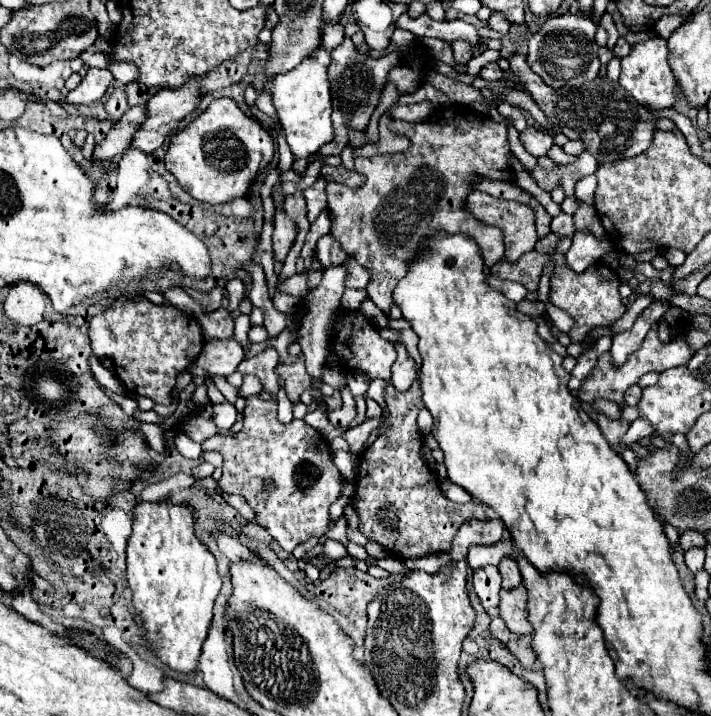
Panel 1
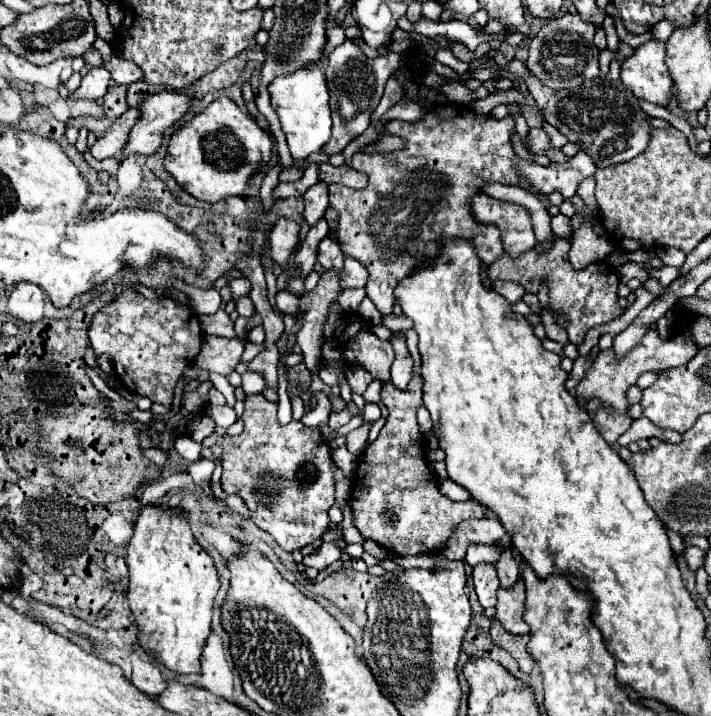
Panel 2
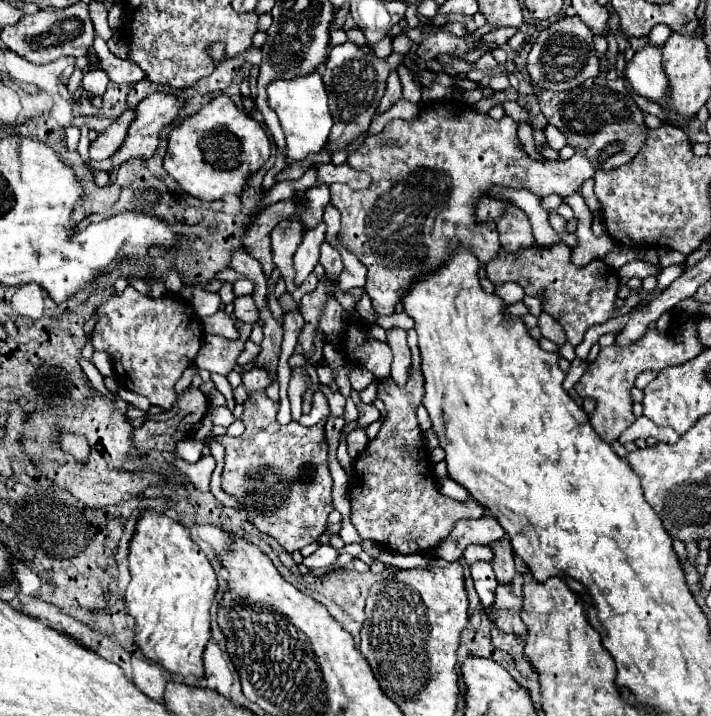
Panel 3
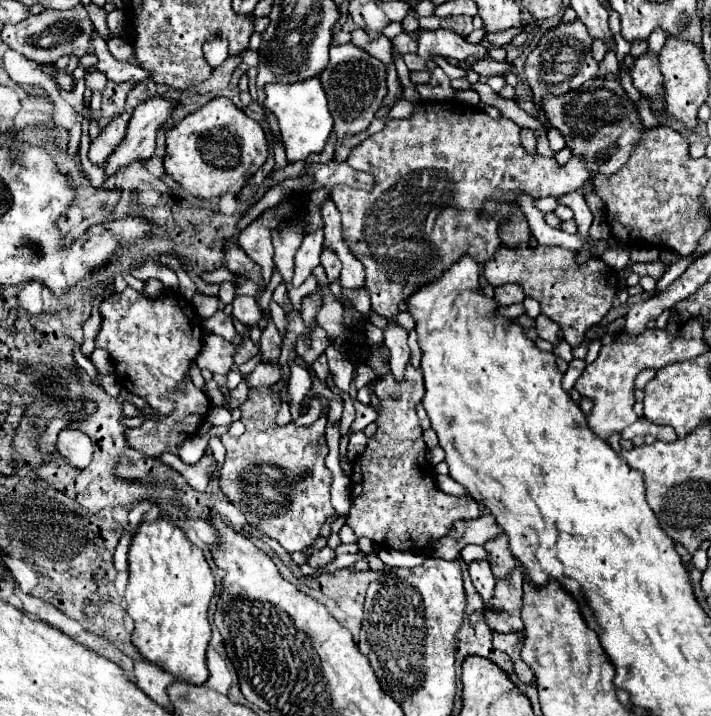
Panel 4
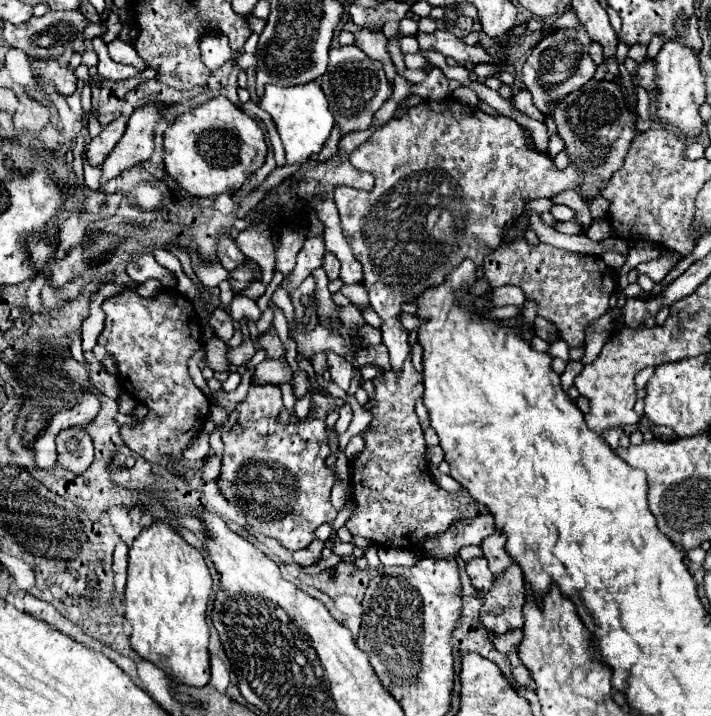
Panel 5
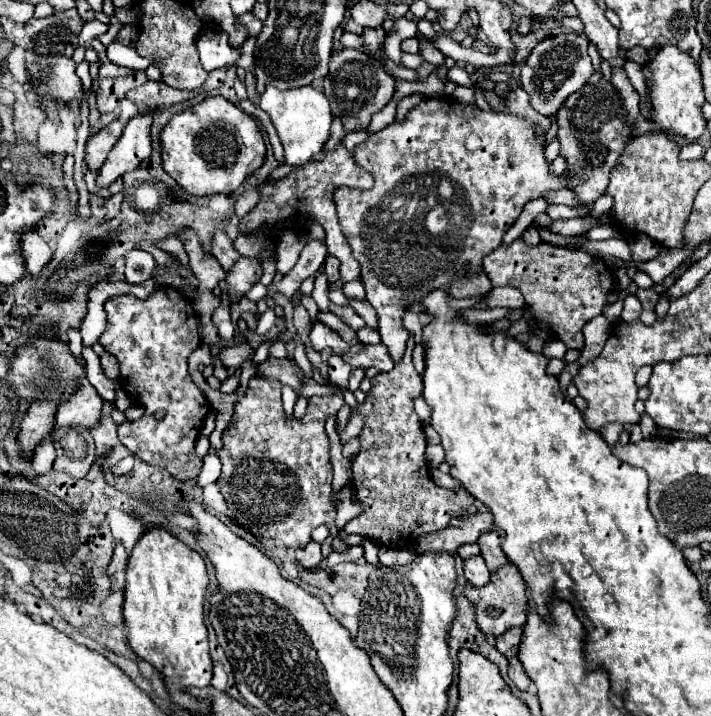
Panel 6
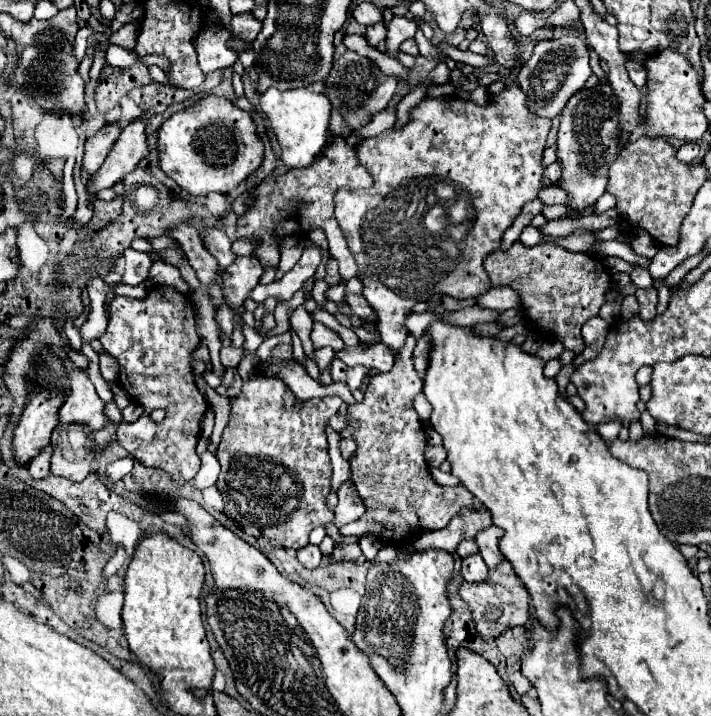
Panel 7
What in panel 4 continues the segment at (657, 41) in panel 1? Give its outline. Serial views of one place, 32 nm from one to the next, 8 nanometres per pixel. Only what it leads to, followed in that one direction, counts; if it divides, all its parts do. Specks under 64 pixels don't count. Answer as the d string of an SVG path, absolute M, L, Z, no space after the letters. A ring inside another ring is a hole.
M646 52L644 56L634 60L630 68L630 76L634 86L646 96L660 96L662 94L662 74L658 68L658 56Z

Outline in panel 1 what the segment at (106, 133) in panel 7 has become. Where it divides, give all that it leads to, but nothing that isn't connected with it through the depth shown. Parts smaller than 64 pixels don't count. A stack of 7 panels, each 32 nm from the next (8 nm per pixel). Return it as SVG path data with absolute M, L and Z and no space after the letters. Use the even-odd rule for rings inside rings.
M144 106L128 108L128 112L124 112L124 116L110 128L108 136L100 144L94 146L92 156L96 160L108 160L108 158L114 158L114 156L122 156L124 150L132 142L134 130L144 122L144 118L146 118Z

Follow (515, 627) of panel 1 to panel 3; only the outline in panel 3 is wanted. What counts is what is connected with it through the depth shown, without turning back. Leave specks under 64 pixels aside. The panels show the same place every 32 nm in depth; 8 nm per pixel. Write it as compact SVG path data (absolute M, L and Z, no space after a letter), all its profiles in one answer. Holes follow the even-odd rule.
M518 572L512 584L498 584L496 588L496 602L488 614L490 622L500 628L502 632L512 634L526 634L526 626L520 620L522 612L522 574Z

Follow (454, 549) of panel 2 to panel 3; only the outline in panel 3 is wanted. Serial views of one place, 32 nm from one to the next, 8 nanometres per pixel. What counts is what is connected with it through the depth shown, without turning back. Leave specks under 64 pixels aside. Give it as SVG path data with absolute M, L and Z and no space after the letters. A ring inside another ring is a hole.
M482 516L478 520L458 520L456 528L448 534L448 540L442 540L442 544L436 546L432 552L438 558L444 560L460 560L462 552L470 544L490 544L504 536L502 526L492 516Z

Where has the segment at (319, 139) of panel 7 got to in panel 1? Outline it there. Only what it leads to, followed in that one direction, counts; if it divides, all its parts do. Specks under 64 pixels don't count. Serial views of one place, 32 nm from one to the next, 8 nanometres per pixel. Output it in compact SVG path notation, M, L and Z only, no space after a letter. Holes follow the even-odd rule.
M318 50L314 58L304 60L292 72L278 74L272 80L272 86L270 86L272 104L278 112L282 132L286 134L288 146L290 146L296 160L310 158L334 136L332 134L332 120L330 120L332 98L330 98L328 74L326 74L328 64L330 64L330 54L326 50Z

